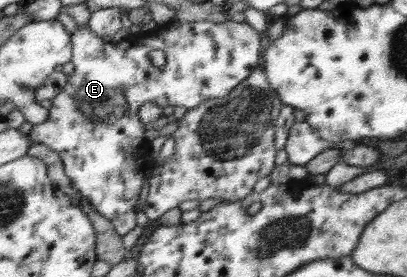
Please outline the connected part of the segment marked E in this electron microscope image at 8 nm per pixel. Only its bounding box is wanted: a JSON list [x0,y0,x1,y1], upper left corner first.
[30,19,260,221]

